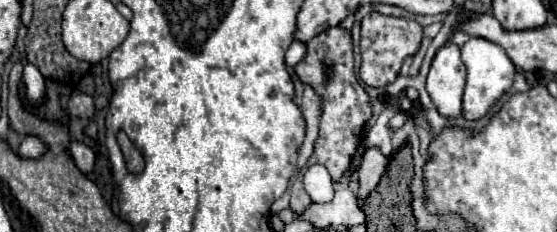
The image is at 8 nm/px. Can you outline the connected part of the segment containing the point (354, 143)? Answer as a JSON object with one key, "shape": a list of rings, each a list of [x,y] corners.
{"shape":[[[340,25],[322,31],[306,45],[306,57],[294,67],[294,71],[298,79],[308,83],[322,99],[320,135],[314,143],[310,163],[322,163],[332,179],[340,179],[350,167],[350,159],[358,149],[366,121],[372,117],[372,99],[364,87],[358,85],[352,71],[352,33]]]}

